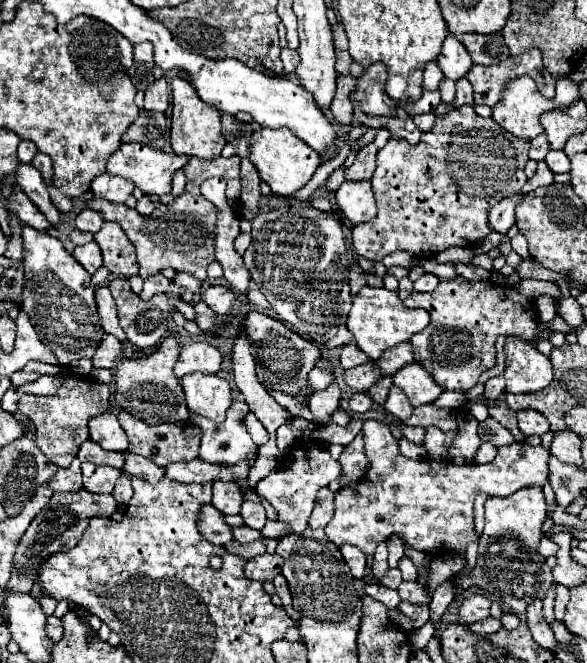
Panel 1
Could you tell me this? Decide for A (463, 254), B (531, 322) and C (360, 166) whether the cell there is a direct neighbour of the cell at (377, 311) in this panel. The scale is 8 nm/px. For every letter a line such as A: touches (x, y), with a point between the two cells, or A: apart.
A: apart
B: touches (422, 308)
C: apart

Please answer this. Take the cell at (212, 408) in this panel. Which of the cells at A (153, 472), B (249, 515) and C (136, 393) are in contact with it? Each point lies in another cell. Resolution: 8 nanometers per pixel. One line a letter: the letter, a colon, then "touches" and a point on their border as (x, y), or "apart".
A: apart
B: apart
C: touches (184, 395)

